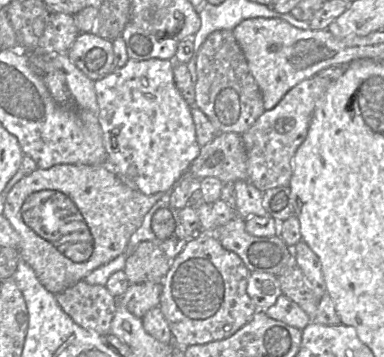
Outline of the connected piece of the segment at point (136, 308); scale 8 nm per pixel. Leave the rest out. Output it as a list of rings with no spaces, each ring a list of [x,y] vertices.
[[[162,283],[130,284],[127,291],[118,299],[134,316],[143,319],[146,313],[160,303]]]

